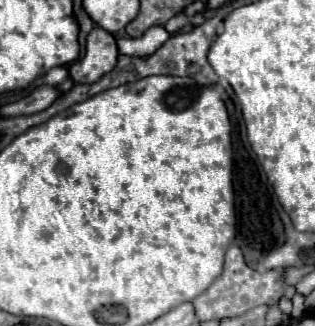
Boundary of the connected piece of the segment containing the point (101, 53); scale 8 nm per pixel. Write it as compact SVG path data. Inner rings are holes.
M95 27L87 35L85 57L69 65L73 83L95 83L101 75L109 73L117 63L117 45L111 33Z

